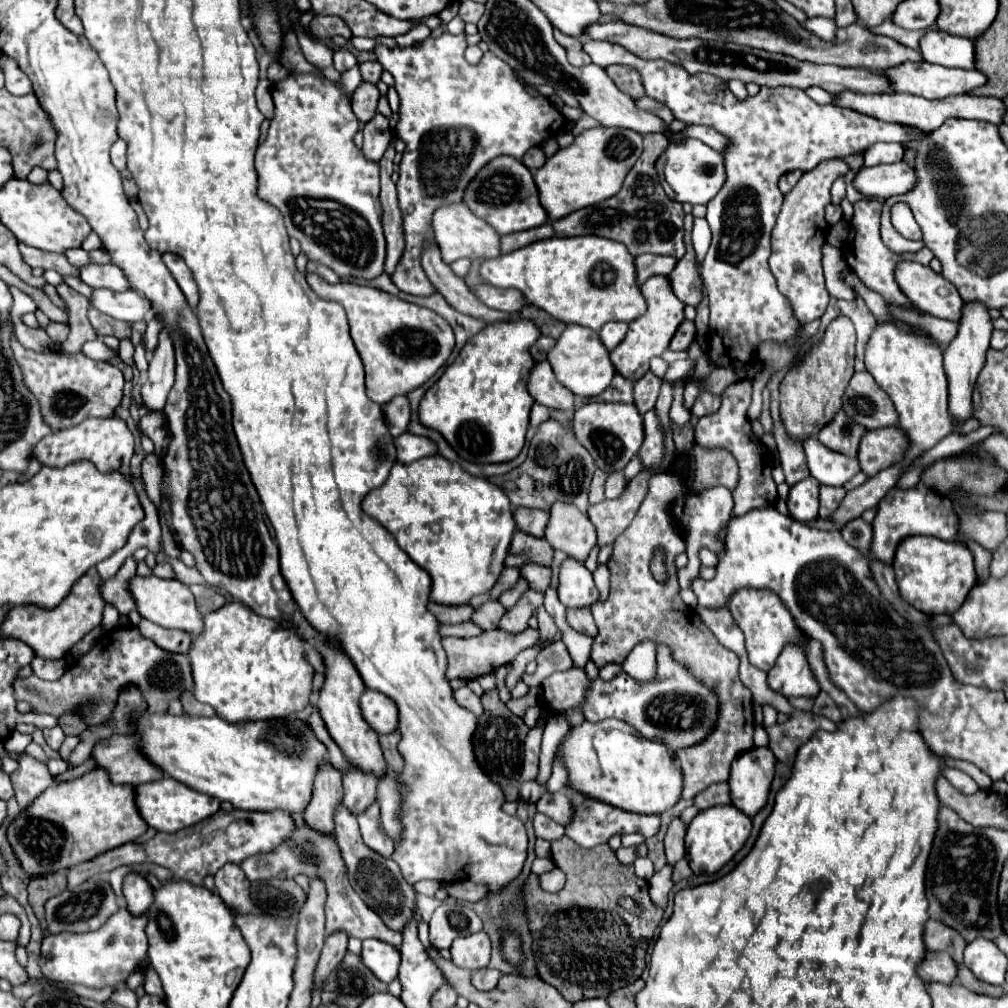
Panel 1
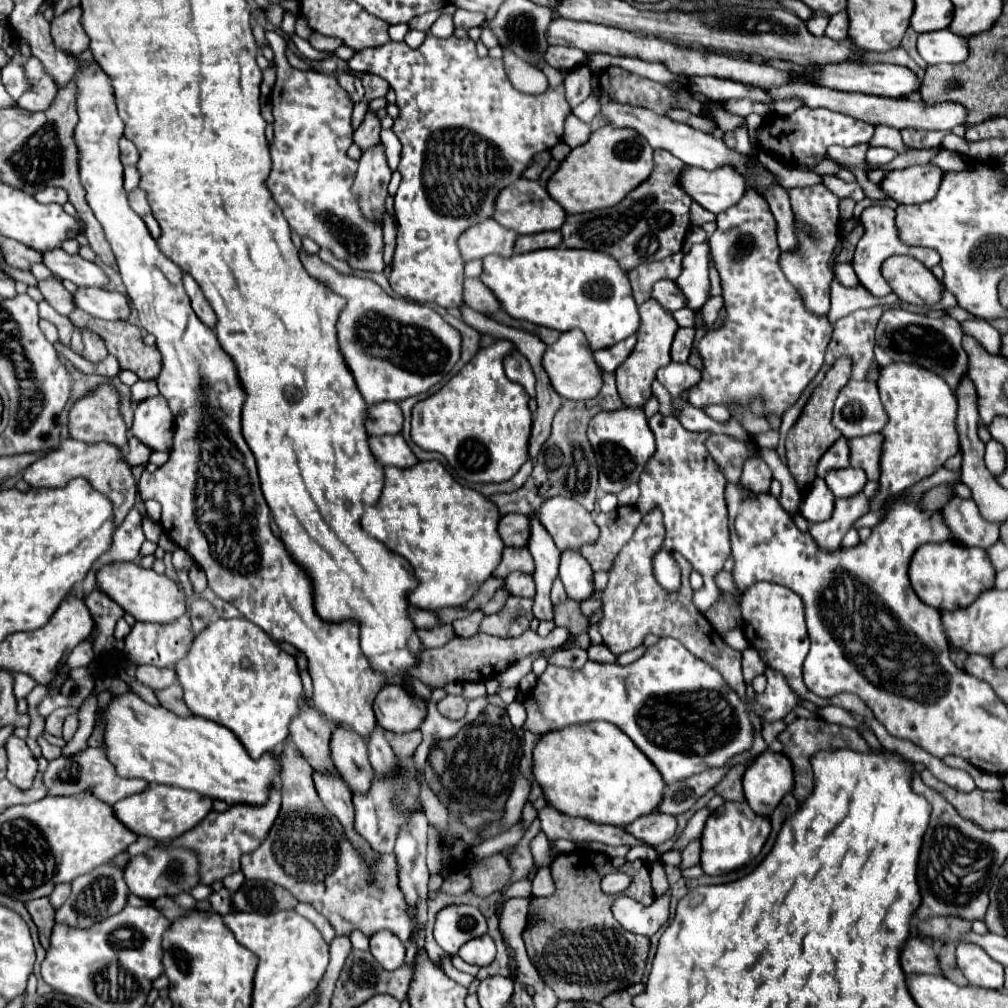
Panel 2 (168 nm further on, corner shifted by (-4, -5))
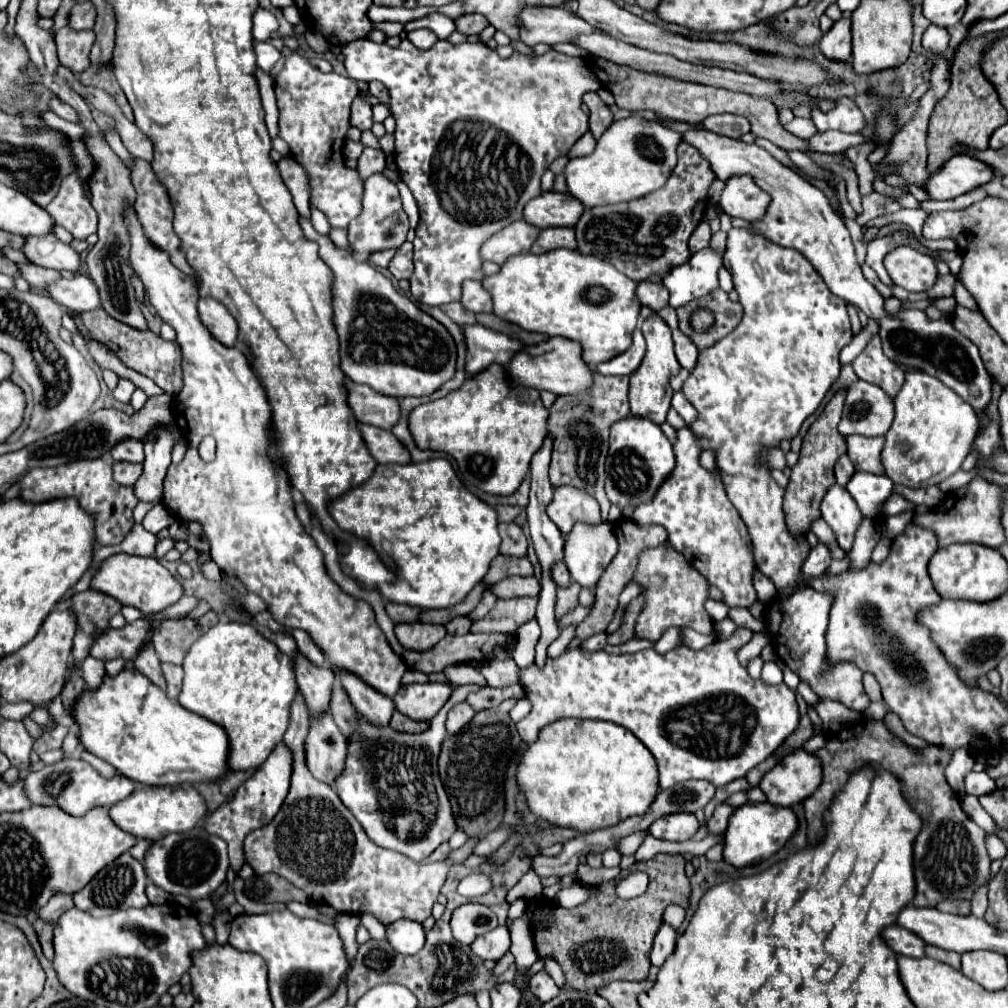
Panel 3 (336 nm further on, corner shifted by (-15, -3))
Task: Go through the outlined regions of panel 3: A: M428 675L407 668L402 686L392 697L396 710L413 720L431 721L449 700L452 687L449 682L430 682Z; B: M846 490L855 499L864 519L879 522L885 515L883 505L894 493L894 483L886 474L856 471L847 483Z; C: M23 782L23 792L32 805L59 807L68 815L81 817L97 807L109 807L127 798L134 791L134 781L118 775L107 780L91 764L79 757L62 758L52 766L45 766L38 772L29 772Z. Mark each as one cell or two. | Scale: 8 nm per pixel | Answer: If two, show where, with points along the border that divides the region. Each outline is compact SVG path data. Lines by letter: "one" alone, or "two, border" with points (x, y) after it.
A: two, border (429, 681), (415, 682), (402, 685)
B: one
C: one

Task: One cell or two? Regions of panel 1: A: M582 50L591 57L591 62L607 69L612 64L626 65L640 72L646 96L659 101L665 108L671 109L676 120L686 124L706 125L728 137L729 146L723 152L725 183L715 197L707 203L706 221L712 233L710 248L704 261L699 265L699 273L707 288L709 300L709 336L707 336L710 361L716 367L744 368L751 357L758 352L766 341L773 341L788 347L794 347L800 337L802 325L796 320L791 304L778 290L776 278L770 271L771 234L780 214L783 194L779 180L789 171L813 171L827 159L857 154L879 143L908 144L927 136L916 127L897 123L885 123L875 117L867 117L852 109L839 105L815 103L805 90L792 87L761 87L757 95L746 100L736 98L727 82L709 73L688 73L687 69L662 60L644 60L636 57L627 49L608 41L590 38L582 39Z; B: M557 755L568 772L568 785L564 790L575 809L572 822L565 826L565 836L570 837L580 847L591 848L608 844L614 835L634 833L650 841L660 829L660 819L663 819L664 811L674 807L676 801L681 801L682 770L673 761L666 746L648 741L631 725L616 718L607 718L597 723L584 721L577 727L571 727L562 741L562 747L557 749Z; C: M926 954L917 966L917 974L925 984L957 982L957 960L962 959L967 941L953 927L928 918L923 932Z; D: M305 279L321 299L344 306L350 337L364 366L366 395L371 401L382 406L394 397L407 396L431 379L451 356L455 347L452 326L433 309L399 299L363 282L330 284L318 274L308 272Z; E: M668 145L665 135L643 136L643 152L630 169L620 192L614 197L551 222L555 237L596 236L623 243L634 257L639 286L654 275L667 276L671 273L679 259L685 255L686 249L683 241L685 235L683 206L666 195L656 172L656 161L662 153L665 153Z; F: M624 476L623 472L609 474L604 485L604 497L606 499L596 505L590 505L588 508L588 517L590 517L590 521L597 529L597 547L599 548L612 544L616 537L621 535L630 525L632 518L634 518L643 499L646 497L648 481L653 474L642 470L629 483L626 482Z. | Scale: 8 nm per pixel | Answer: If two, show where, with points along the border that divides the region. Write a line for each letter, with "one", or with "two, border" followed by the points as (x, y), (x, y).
A: one
B: two, border (567, 786), (588, 798), (603, 801), (623, 810), (649, 814), (660, 813), (663, 815)
C: two, border (927, 951), (945, 951), (956, 960)
D: one
E: two, border (634, 258), (638, 254), (655, 253), (675, 256), (678, 259)
F: two, border (627, 483), (618, 496), (606, 499)

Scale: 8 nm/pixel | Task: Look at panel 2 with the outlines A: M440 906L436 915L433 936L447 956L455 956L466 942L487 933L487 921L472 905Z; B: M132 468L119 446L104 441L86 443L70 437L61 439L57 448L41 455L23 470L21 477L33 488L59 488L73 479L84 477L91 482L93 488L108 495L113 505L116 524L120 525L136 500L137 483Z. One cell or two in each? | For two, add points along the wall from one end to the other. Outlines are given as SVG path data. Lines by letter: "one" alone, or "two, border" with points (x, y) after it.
A: one
B: one

